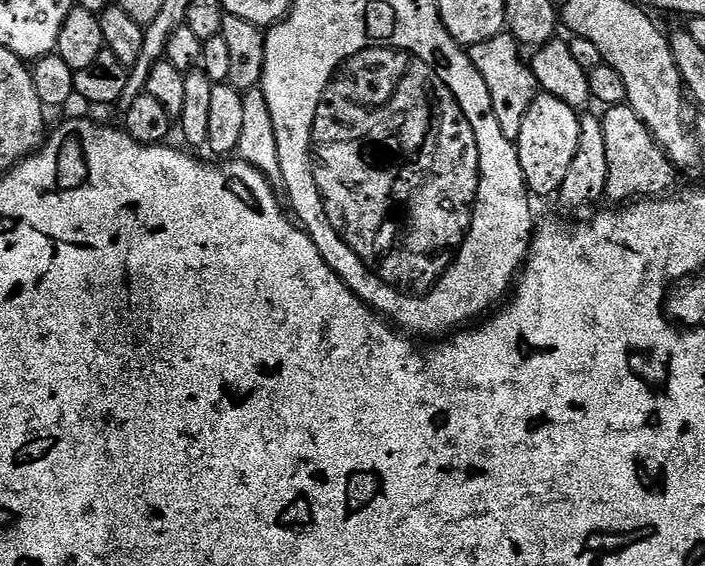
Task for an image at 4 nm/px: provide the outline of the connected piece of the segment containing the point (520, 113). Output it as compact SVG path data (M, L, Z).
M505 30L494 38L486 38L486 42L471 45L467 53L474 70L482 74L486 90L490 90L490 102L494 106L494 118L498 118L498 127L508 140L516 141L518 134L522 134L522 118L526 118L526 110L530 110L540 92L540 84L534 78L531 63L526 59L520 43Z

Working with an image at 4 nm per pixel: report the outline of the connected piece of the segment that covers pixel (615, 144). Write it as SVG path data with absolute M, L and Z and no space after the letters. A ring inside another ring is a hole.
M630 105L603 109L602 134L606 134L606 196L609 201L635 202L641 198L660 198L673 191L672 183L678 179L678 173Z

